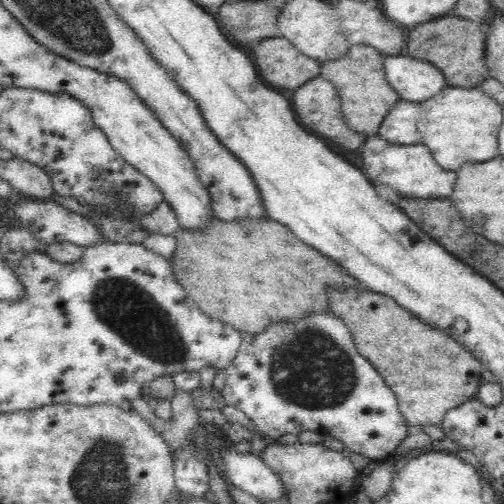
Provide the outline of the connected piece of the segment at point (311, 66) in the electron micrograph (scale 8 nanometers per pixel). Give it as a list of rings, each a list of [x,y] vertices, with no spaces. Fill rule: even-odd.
[[[287,38],[260,39],[251,46],[258,74],[274,88],[294,90],[321,74],[322,62],[304,56]]]

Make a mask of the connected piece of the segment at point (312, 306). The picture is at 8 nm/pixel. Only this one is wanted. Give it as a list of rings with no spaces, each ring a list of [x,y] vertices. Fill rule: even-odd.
[[[217,217],[212,218],[204,230],[198,230],[198,232],[192,232],[191,230],[181,230],[178,228],[176,232],[176,250],[174,254],[170,256],[170,264],[172,270],[178,282],[184,287],[184,290],[192,297],[192,299],[198,304],[200,311],[205,313],[206,316],[212,318],[212,320],[220,320],[224,324],[230,324],[230,326],[237,329],[240,333],[248,333],[250,335],[256,335],[260,332],[264,332],[268,326],[271,326],[272,322],[282,322],[282,320],[296,320],[296,318],[302,319],[302,316],[306,314],[314,314],[314,312],[327,312],[329,310],[329,298],[328,289],[330,286],[343,286],[343,288],[358,288],[359,283],[354,277],[350,276],[345,270],[331,258],[324,256],[321,252],[318,252],[310,245],[303,243],[287,226],[284,226],[281,222],[272,220],[270,218],[244,218],[242,220],[220,220]]]

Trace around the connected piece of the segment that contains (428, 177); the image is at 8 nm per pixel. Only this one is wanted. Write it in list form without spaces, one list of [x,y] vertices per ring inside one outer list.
[[[369,136],[361,146],[363,165],[367,168],[369,180],[374,184],[390,186],[398,195],[410,198],[441,199],[449,197],[456,184],[456,172],[440,168],[430,149],[421,142],[410,145],[397,145],[380,138]]]

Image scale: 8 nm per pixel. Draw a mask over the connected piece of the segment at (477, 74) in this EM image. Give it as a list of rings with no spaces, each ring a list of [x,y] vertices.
[[[448,14],[412,27],[405,43],[408,56],[432,63],[443,72],[447,85],[460,88],[478,87],[489,77],[485,57],[486,34],[478,23]]]

